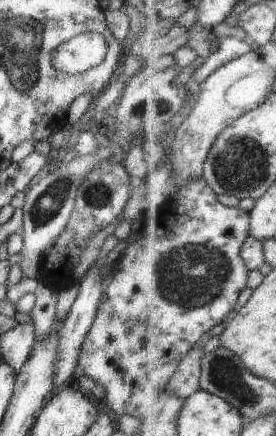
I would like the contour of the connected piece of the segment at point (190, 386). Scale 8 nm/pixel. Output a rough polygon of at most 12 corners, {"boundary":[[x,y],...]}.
{"boundary":[[192,348],[167,391],[186,399],[201,390],[204,355]]}

